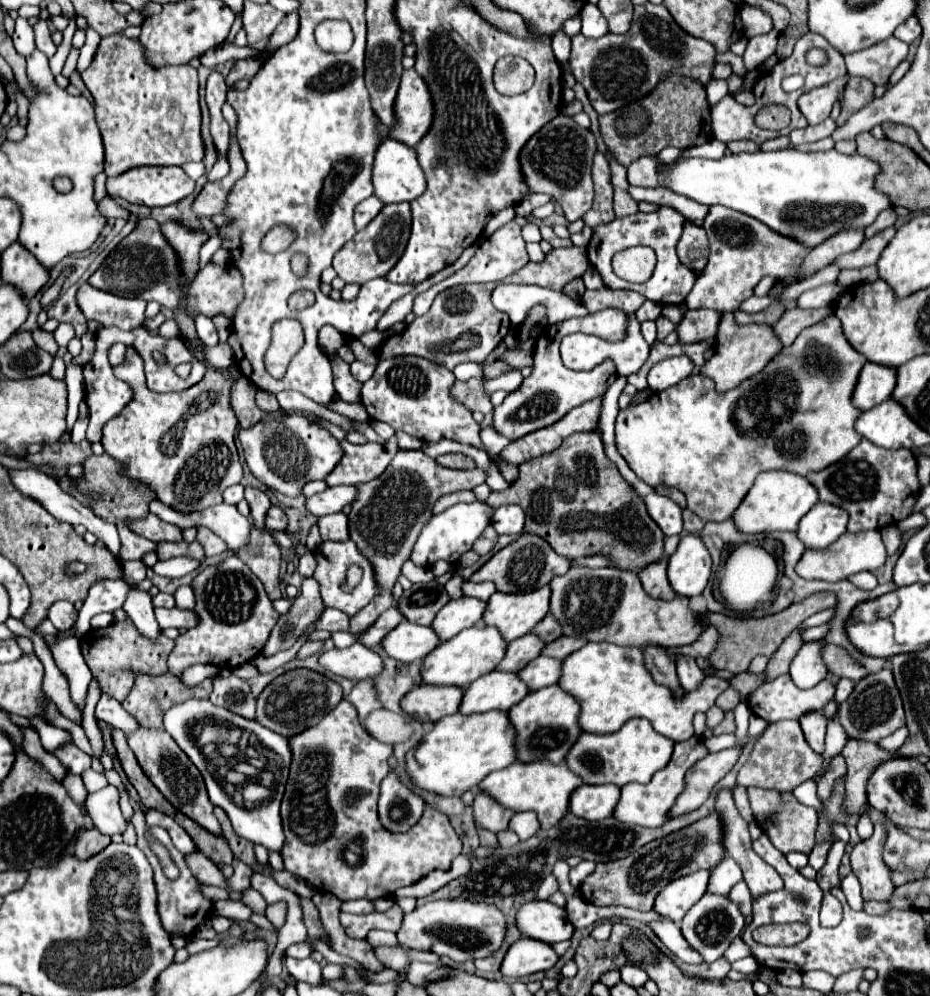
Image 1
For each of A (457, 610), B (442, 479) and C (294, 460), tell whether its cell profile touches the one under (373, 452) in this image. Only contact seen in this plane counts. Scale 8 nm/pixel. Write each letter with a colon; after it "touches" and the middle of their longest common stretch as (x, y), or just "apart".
A: apart
B: touches (379, 474)
C: touches (337, 462)

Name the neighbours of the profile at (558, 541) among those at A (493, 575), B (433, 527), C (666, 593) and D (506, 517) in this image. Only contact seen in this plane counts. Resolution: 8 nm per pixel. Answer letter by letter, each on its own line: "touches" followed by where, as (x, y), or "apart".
A: touches (548, 544)
B: touches (490, 505)
C: touches (651, 564)
D: touches (520, 508)

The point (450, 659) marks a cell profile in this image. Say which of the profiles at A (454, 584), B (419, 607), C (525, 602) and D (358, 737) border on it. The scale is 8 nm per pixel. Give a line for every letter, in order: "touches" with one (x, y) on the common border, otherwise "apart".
A: apart
B: apart
C: touches (498, 632)
D: apart

